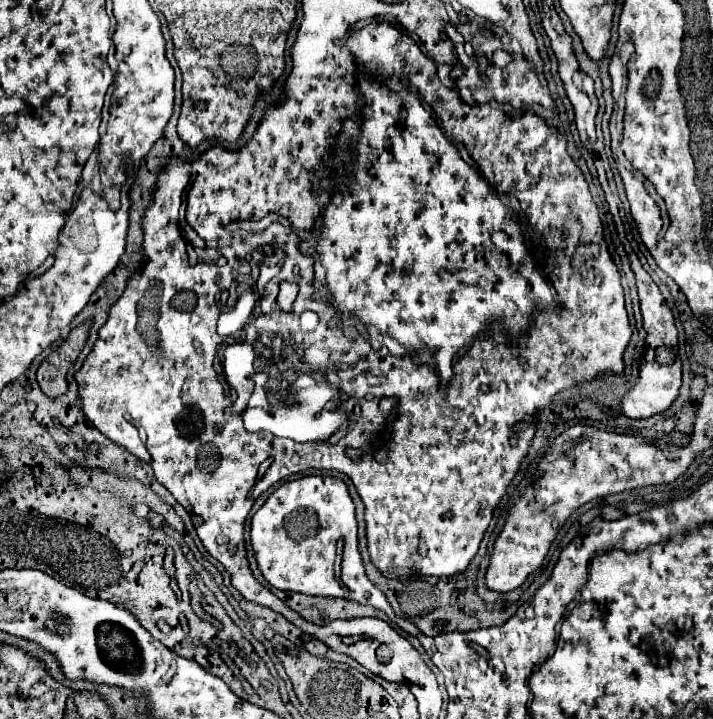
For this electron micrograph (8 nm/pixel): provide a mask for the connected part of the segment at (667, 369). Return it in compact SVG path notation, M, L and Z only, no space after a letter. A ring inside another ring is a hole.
M679 356L671 365L659 365L655 359L652 359L652 366L647 365L649 363L641 366L637 385L629 389L621 401L623 415L631 419L649 419L667 411L683 383Z

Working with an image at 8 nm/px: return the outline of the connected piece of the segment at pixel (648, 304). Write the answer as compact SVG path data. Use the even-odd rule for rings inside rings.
M617 225L619 239L625 245L625 251L631 259L631 269L635 271L639 299L641 299L641 313L643 313L643 327L647 331L647 345L649 349L667 347L677 353L677 327L673 321L673 313L665 303L659 287L653 283L653 279L645 273L637 253L633 251L631 243L625 237L625 227Z

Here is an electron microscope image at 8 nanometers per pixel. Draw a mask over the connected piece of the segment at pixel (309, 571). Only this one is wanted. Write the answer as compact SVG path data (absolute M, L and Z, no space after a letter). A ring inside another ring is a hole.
M311 475L277 487L265 505L253 515L251 545L263 577L281 591L303 595L345 597L371 605L371 587L375 587L363 569L357 549L355 505L343 479ZM343 539L341 583L335 581L333 561L335 543Z

